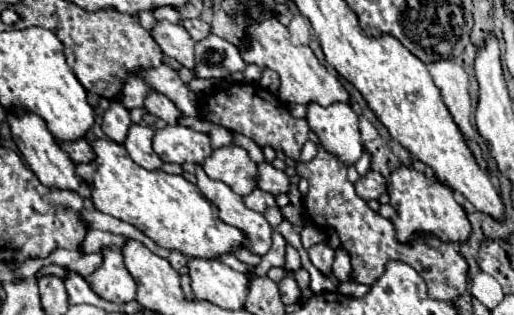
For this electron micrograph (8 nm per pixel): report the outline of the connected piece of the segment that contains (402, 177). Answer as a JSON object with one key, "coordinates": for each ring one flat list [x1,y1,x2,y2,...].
{"coordinates":[[401,165,399,169,395,169,389,175,387,193,391,197,391,205,397,209,397,217,393,219,393,225,397,229,399,241,407,243,419,231,439,235,447,243,449,241,461,243,461,241,467,241,467,237,471,235,471,225,465,217,465,209,453,199,453,191,443,183,429,185,427,177,419,171,415,171,413,167]]}

